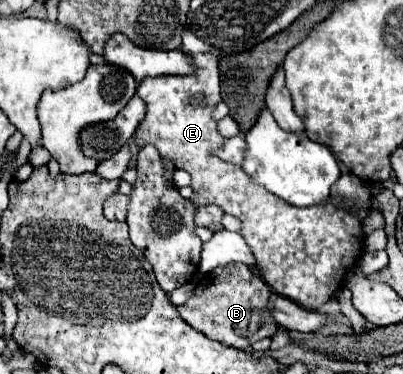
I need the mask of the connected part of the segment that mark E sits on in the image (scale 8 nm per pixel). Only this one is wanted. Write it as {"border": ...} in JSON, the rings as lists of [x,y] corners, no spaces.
{"border":[[[196,53],[192,57],[192,63],[196,71],[192,75],[160,75],[152,79],[142,79],[138,85],[136,95],[146,103],[146,117],[138,125],[134,133],[134,143],[142,149],[144,145],[154,145],[162,159],[168,159],[174,163],[174,167],[184,169],[192,177],[192,203],[194,205],[218,205],[224,213],[234,215],[242,221],[240,235],[248,243],[252,255],[256,257],[256,263],[262,267],[262,277],[270,285],[270,289],[278,295],[284,295],[286,299],[298,303],[300,307],[314,311],[320,305],[324,305],[334,291],[342,287],[344,281],[344,253],[348,253],[348,271],[358,265],[358,259],[364,251],[364,221],[368,217],[366,209],[344,209],[334,205],[332,201],[324,203],[324,209],[298,209],[290,203],[278,199],[264,187],[258,187],[246,179],[242,169],[238,165],[226,163],[222,159],[214,159],[210,151],[218,149],[224,141],[222,135],[216,131],[216,121],[212,119],[214,107],[222,101],[220,97],[220,71],[218,71],[218,59],[212,53]]]}

